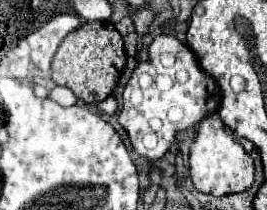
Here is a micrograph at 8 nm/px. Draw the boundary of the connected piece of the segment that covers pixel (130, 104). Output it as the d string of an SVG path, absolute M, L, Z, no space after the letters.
M155 36L149 48L149 58L149 62L141 62L135 68L125 86L119 124L127 130L139 156L157 160L173 144L175 132L197 126L203 116L219 108L221 90L209 74L201 72L189 46L181 44L175 36Z

